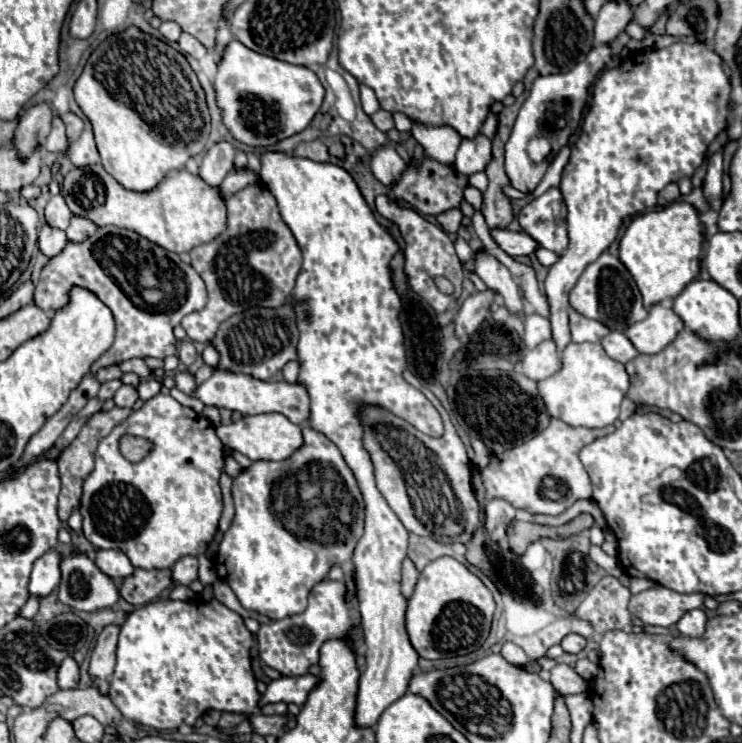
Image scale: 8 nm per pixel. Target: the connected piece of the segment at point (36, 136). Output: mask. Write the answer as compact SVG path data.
M48 102L30 106L22 114L18 130L14 134L14 144L22 156L28 156L34 150L34 146L42 146L42 142L50 134L52 118L54 118L54 110Z

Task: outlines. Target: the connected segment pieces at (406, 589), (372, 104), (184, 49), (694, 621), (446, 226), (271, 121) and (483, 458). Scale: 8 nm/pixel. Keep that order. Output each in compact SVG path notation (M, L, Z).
M406 558L404 564L402 564L402 594L406 598L412 596L412 590L416 586L416 582L418 582L418 576L420 576L420 572L416 570L414 562L410 558Z
M360 84L360 100L362 100L362 108L364 108L364 112L368 116L372 116L376 110L380 110L376 94L368 86L364 86L364 84Z
M182 32L182 36L180 36L180 40L178 40L178 50L182 52L182 54L190 54L190 56L194 56L196 60L200 60L202 56L206 56L206 48L194 38L194 36L190 36L190 34L184 34Z
M690 610L690 612L686 612L686 614L678 620L676 628L678 628L678 632L680 632L682 636L702 638L704 632L706 632L706 622L708 622L708 618L706 618L706 612L704 612L704 610Z
M448 210L448 212L438 216L438 224L448 234L456 234L456 230L460 228L460 222L462 222L462 212L460 210Z
M238 40L224 48L224 58L212 84L224 126L238 142L252 148L272 148L280 140L300 134L308 128L324 100L324 86L310 68L258 54Z
M472 440L472 448L476 452L476 458L474 458L474 466L478 470L484 470L484 466L488 466L490 462L490 454L488 454L488 448L480 442L480 440Z

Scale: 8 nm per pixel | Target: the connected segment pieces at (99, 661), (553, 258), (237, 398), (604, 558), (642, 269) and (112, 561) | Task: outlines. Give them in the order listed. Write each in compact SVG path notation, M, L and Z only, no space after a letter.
M110 624L106 626L96 640L92 658L90 658L90 676L92 676L92 684L106 694L108 692L108 682L106 678L114 672L114 664L116 664L116 642L118 642L118 634L120 634L120 626L118 624Z
M538 248L536 258L538 258L538 262L540 262L542 266L546 266L546 268L550 268L552 264L556 264L556 262L558 262L558 256L556 256L554 252L546 250L546 248Z
M216 370L202 384L198 384L194 374L190 374L190 372L176 372L174 380L176 380L176 388L180 392L184 392L184 394L188 394L192 398L198 398L206 406L228 408L228 410L236 410L236 412L242 412L242 414L278 412L278 414L284 414L294 424L306 422L308 414L310 414L310 400L308 400L308 394L306 394L304 386L300 386L300 384L264 382L264 380L252 378L248 374L236 374L236 372L230 372L230 370Z
M592 546L592 548L590 548L590 558L592 558L600 568L604 568L610 576L616 576L616 578L620 578L620 576L622 576L622 566L620 566L618 558L604 554L604 552L602 552L602 548Z
M674 202L660 210L636 216L620 240L620 260L636 280L644 306L650 308L676 298L686 284L698 278L704 226L698 210L688 202Z
M98 550L96 566L110 578L126 578L134 572L132 562L128 562L128 556L122 550Z

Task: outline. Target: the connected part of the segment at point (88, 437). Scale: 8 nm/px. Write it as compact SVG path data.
M112 408L110 412L106 410L100 410L96 414L90 416L90 420L84 424L84 428L80 430L78 438L56 458L58 462L58 468L60 468L60 478L62 478L62 492L60 492L60 502L58 502L58 516L62 522L68 520L70 512L74 506L80 504L80 494L82 494L82 484L84 484L84 478L88 478L88 474L92 472L92 466L94 466L94 454L96 454L96 446L102 438L106 438L112 428L116 424L120 424L126 416L132 414L132 408Z

